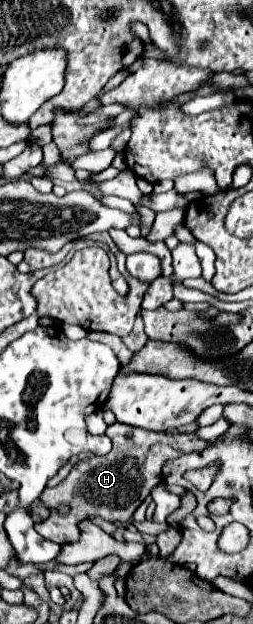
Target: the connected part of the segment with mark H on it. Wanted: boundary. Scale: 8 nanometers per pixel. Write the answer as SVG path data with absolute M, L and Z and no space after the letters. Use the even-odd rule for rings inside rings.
M118 422L106 428L106 436L112 440L112 450L106 456L80 460L58 486L46 488L40 494L40 502L50 510L50 516L46 518L46 522L36 524L36 532L46 540L56 544L76 542L80 538L78 524L96 516L104 518L106 522L128 522L144 500L144 474L162 474L166 460L178 458L188 452L202 452L206 446L212 446L220 440L202 440L198 438L198 434L164 434L138 430ZM62 504L70 506L66 514L60 514L56 510Z

